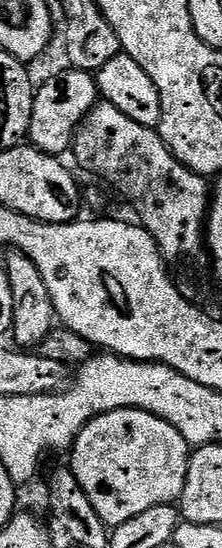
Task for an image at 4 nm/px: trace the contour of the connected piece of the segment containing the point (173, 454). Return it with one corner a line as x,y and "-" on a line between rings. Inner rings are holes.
129,407
128,409
120,409
119,411
109,411
103,415
96,416
95,419
91,419
88,426
76,437
74,446
69,452
69,455
71,455
70,460
68,460
68,466
70,470
73,471
76,481
80,485
80,489
84,489
88,501
92,501
92,509
96,509
96,513
102,518
102,522
106,524
107,528
113,529
119,527
124,521
128,521
132,517
136,517
156,505
164,505
165,503
173,504
175,501
181,500
182,490
186,484
188,465
190,464
191,450
190,444
184,441
184,437
177,429
172,425
168,425
168,421
164,421
160,417
156,417
147,411
137,411

